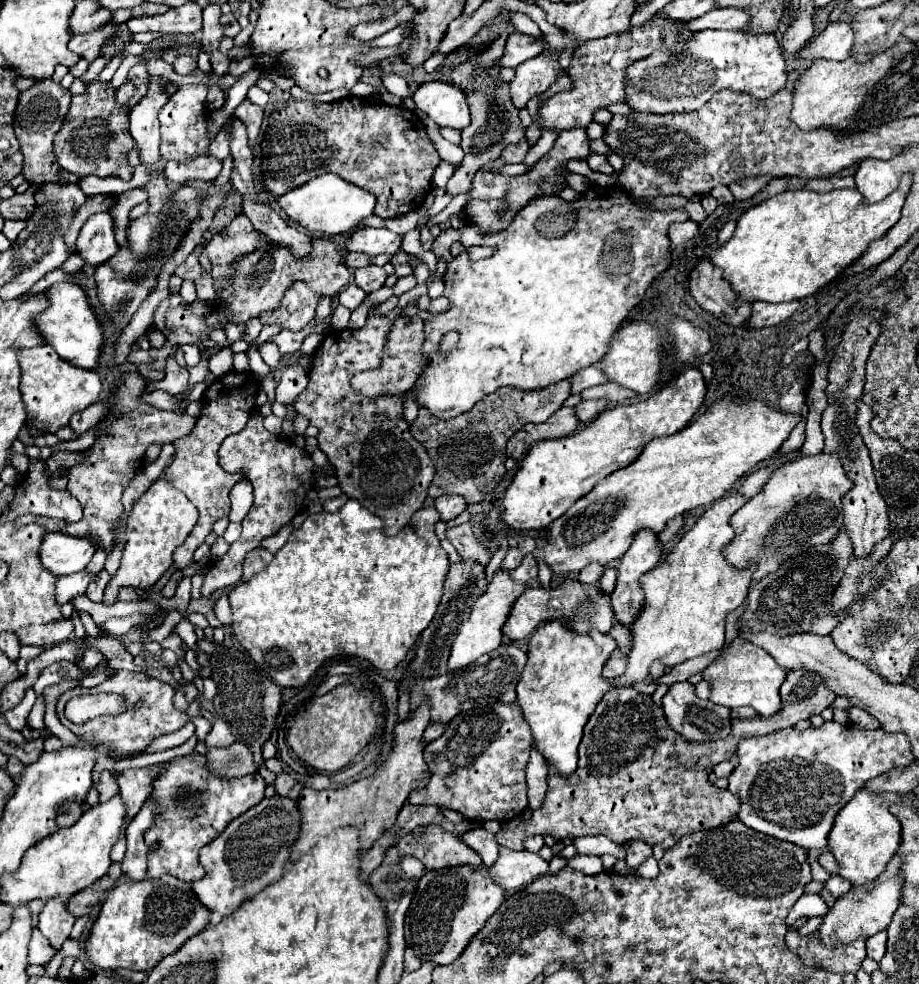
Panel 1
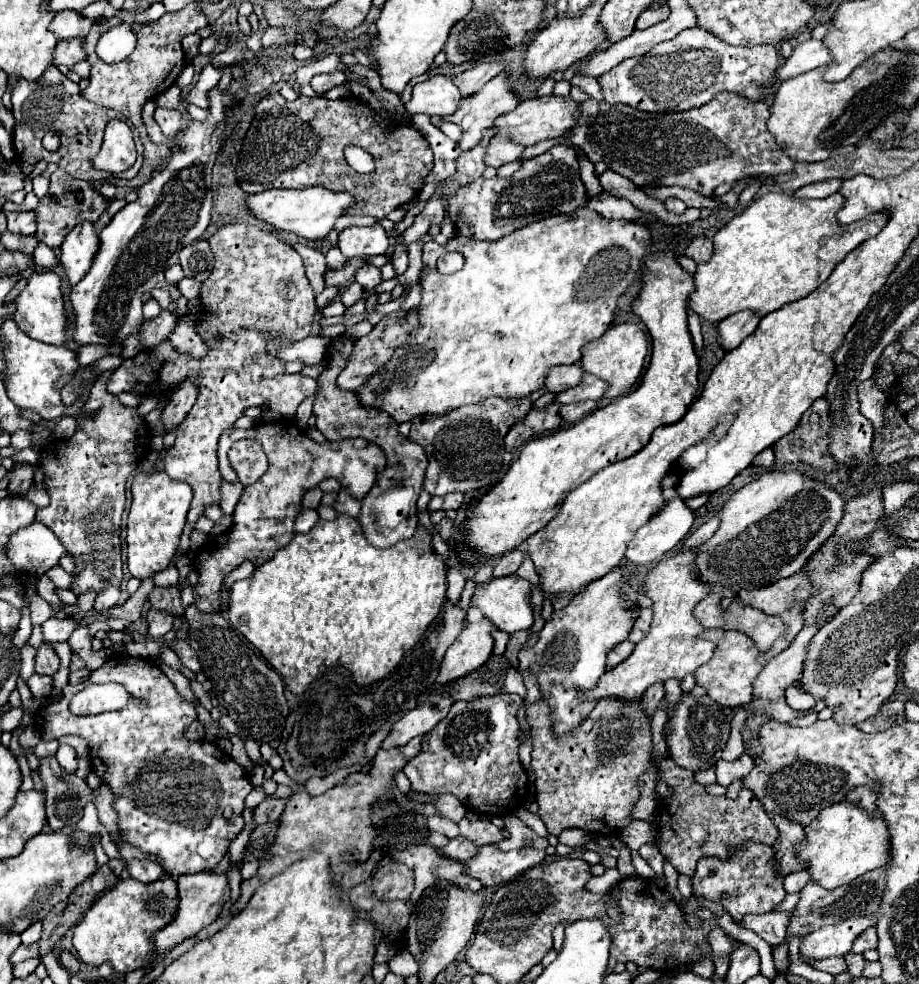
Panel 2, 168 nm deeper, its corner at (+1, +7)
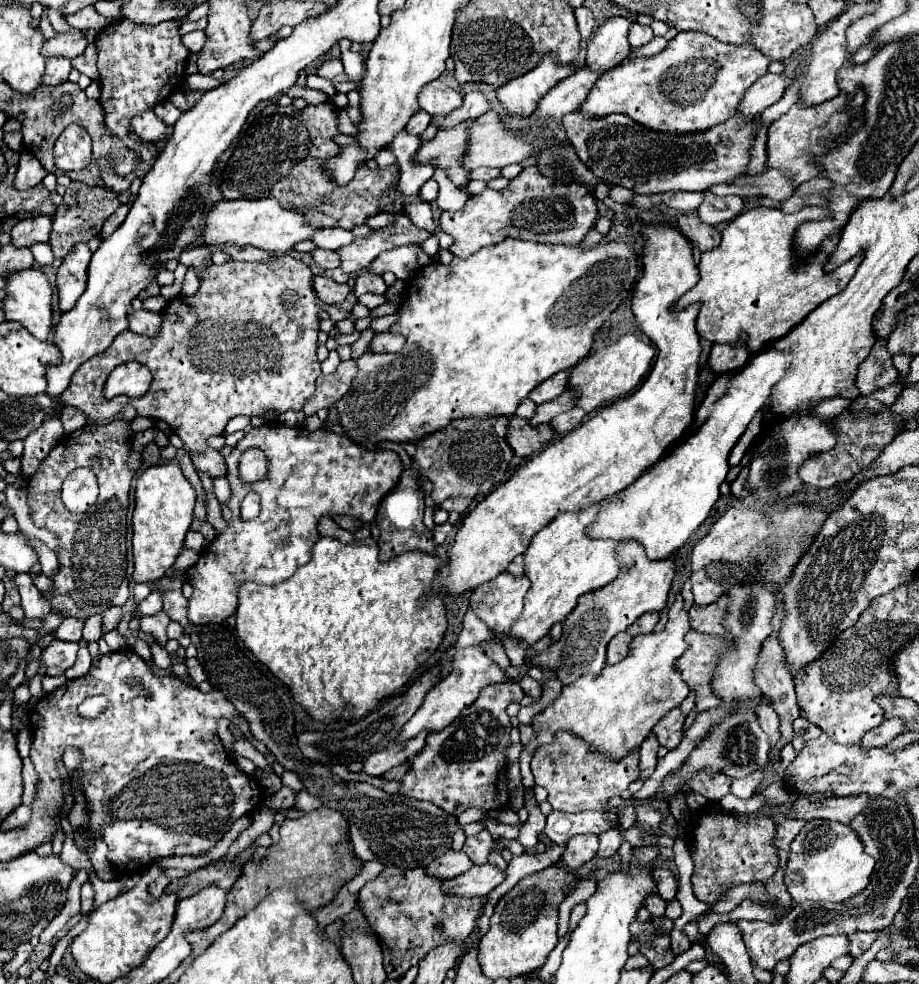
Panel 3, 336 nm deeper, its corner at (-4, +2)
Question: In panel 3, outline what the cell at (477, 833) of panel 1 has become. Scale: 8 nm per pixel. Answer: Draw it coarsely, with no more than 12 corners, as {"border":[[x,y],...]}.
{"border":[[449,849],[425,867],[437,879],[457,877],[473,867],[465,851]]}

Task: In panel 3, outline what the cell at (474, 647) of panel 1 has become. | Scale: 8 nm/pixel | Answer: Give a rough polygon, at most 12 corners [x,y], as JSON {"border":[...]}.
{"border":[[479,649],[455,653],[453,671],[393,739],[443,731],[479,691],[507,681]]}

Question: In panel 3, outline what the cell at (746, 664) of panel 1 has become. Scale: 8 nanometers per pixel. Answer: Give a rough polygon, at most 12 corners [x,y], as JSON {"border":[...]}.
{"border":[[697,631],[675,661],[695,709],[719,707],[711,675],[729,643]]}

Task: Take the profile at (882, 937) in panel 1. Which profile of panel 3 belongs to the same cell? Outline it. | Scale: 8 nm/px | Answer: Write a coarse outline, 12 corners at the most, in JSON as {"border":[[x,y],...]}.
{"border":[[855,931],[847,935],[853,957],[871,947],[877,933]]}

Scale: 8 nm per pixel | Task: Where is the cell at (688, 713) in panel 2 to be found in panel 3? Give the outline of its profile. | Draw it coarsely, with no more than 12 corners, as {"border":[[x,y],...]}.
{"border":[[697,773],[689,787],[711,801],[729,793],[723,773]]}

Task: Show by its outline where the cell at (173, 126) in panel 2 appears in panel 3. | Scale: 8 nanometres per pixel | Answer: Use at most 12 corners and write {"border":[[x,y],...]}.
{"border":[[151,109],[137,113],[131,127],[145,141],[165,135],[163,121]]}

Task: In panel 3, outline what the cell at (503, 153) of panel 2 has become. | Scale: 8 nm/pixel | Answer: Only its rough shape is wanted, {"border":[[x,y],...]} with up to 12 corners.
{"border":[[479,167],[469,173],[469,181],[489,181],[499,177],[499,169]]}

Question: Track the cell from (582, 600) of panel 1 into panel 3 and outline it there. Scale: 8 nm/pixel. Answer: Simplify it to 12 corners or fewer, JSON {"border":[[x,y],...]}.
{"border":[[503,571],[471,593],[489,631],[507,633],[523,611],[527,577]]}

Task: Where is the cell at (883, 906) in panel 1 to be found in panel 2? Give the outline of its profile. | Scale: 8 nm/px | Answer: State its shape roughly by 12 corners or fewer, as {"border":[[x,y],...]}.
{"border":[[878,914],[844,918],[802,938],[806,958],[842,956]]}

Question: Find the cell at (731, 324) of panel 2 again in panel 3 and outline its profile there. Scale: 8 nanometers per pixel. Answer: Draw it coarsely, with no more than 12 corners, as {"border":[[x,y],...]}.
{"border":[[745,335],[735,345],[713,345],[709,367],[731,373],[745,367]]}

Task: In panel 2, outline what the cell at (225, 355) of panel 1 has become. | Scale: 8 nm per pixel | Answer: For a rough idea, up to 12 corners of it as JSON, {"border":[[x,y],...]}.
{"border":[[186,380],[162,412],[166,430],[188,416],[198,396],[198,382]]}

